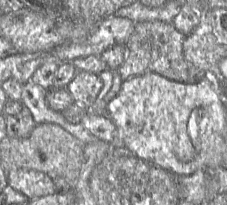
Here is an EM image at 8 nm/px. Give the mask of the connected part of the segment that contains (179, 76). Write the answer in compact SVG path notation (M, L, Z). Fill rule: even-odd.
M141 21L135 24L126 46L128 55L117 69L118 75L125 81L128 78L153 72L176 82L191 82L190 63L183 53L186 36L173 24L162 21Z

